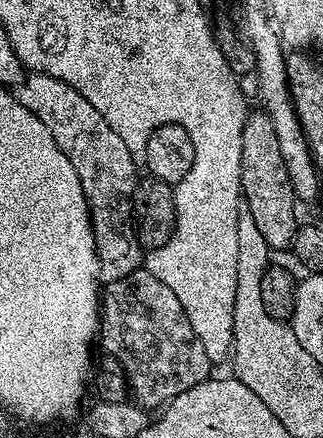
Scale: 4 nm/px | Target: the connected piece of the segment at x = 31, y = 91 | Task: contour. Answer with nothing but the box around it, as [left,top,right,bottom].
[16,71,144,283]

